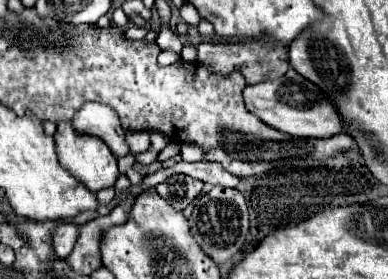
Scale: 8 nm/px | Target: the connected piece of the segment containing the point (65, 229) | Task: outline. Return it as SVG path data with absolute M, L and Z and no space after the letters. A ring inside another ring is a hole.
M62 223L54 229L52 233L52 249L58 257L66 257L72 247L74 247L74 239L78 235L78 225L72 223Z

